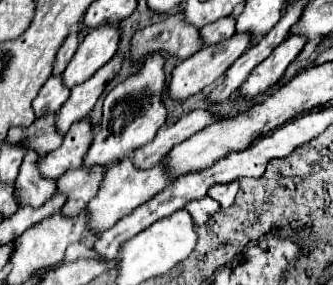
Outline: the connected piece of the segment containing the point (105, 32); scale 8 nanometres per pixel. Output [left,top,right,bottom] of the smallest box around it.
[63,25,121,87]

